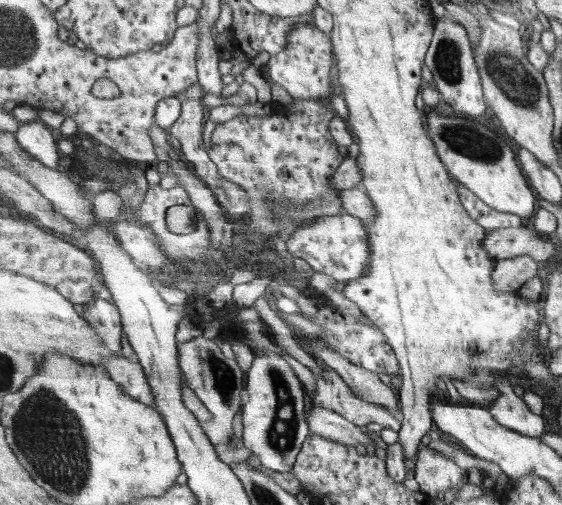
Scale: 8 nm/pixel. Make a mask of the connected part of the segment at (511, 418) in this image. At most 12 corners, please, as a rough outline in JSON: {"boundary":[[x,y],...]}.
{"boundary":[[508,379],[492,383],[500,396],[489,409],[505,427],[529,437],[545,433]]}

